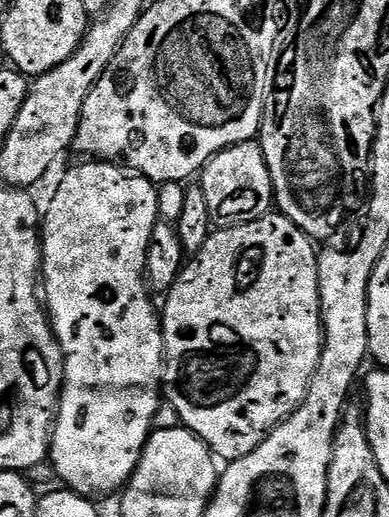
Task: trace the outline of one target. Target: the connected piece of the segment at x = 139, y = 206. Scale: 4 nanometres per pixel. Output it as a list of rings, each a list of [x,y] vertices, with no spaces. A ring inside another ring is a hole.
[[[84,160],[81,162],[84,162],[81,166],[65,172],[60,187],[53,192],[52,199],[48,202],[48,211],[46,209],[43,211],[40,227],[42,301],[48,311],[48,321],[52,323],[52,331],[55,332],[58,344],[64,353],[64,382],[60,385],[60,402],[56,405],[56,417],[52,423],[50,461],[56,470],[57,479],[67,489],[75,494],[81,494],[84,498],[100,500],[107,495],[115,495],[134,473],[140,460],[141,450],[154,431],[155,414],[162,405],[164,327],[157,303],[156,306],[152,303],[153,295],[146,281],[148,245],[158,221],[158,196],[156,195],[157,187],[148,178],[139,172],[129,172],[115,161]]]

